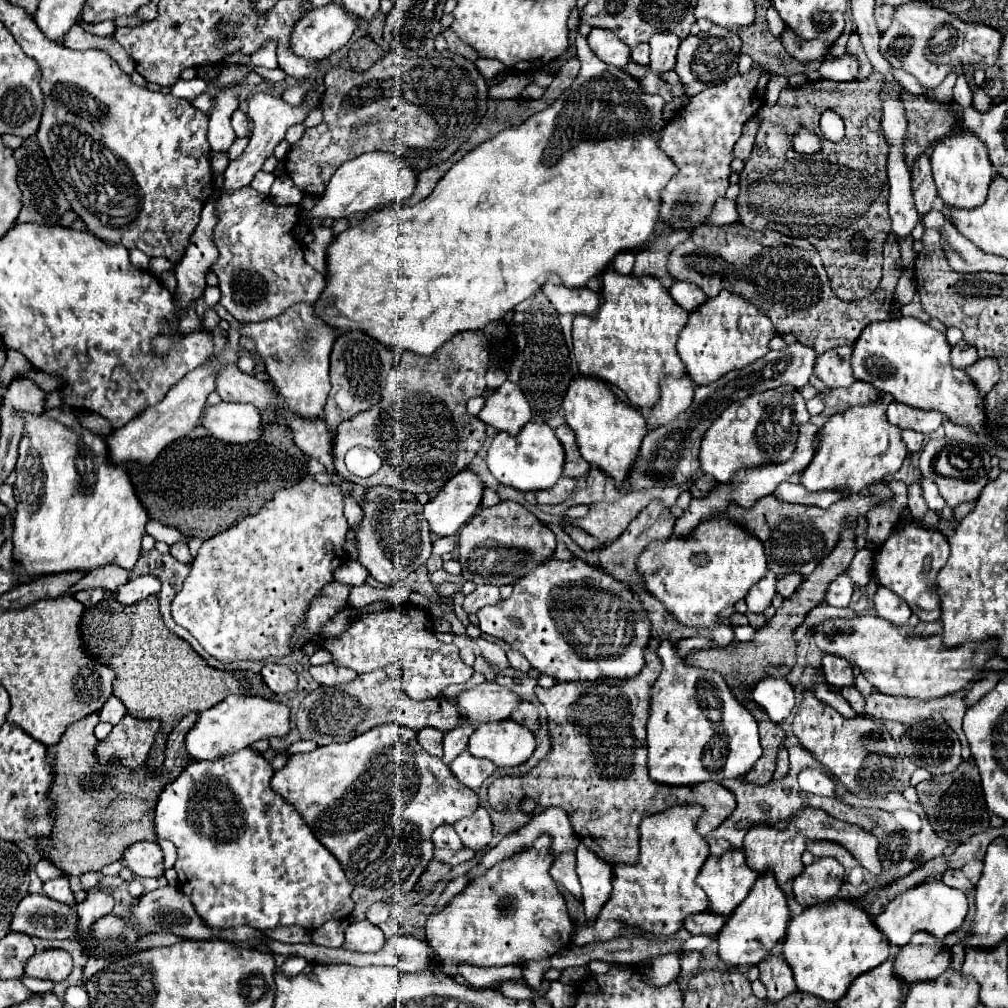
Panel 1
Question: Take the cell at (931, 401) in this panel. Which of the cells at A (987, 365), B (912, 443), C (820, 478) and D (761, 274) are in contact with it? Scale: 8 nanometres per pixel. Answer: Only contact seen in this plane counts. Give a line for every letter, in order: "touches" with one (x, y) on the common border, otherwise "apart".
A: touches (974, 384)
B: apart
C: touches (887, 393)
D: touches (868, 324)

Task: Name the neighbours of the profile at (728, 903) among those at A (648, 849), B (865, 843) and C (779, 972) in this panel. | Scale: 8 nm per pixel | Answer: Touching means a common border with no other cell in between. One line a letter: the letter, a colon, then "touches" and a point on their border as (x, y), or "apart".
A: touches (699, 885)
B: touches (747, 863)
C: apart

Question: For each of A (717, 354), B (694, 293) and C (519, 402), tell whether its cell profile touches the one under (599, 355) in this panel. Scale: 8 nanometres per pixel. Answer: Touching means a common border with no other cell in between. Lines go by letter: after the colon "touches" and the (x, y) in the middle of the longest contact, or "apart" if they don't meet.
A: touches (676, 345)
B: touches (677, 302)
C: apart

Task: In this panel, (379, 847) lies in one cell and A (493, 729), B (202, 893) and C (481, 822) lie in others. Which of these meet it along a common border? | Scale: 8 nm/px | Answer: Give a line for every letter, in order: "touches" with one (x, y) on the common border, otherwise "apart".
A: apart
B: touches (318, 839)
C: touches (465, 816)

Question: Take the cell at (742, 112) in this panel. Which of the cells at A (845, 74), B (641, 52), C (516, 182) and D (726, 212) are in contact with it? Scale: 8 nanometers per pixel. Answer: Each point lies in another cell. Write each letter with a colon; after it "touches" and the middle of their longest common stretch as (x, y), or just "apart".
A: apart
B: apart
C: touches (674, 165)
D: touches (712, 208)

